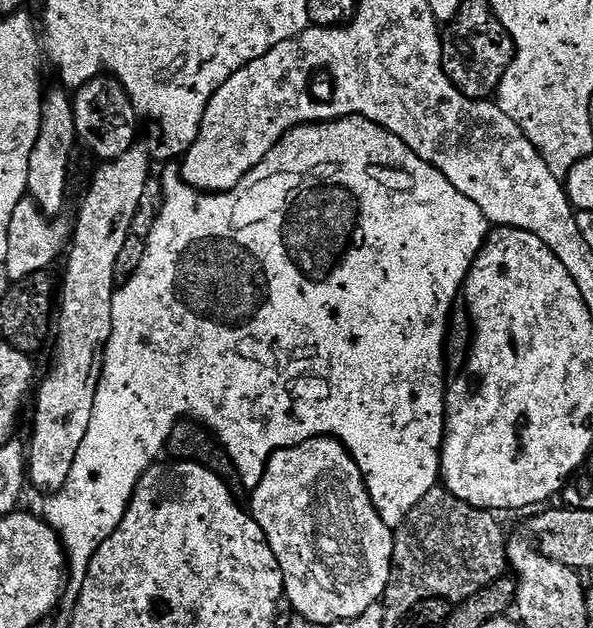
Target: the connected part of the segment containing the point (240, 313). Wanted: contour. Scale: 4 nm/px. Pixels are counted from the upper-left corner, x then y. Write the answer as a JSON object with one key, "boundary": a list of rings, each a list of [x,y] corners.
{"boundary":[[[337,118],[334,122],[311,122],[309,126],[297,126],[296,129],[290,130],[278,141],[276,148],[272,148],[272,152],[268,152],[268,156],[264,156],[264,160],[260,164],[256,164],[256,168],[252,168],[252,172],[248,172],[248,176],[244,176],[244,180],[240,180],[240,184],[236,184],[236,188],[227,190],[225,194],[208,194],[200,190],[193,190],[192,187],[182,181],[182,175],[177,165],[170,164],[167,166],[170,167],[162,174],[162,194],[166,199],[163,200],[162,207],[158,210],[158,219],[155,220],[150,234],[145,235],[146,251],[144,252],[144,260],[140,260],[140,268],[136,268],[136,272],[130,279],[121,283],[114,292],[114,299],[112,300],[112,336],[106,345],[106,359],[102,365],[102,379],[96,388],[96,408],[92,408],[92,424],[88,424],[88,433],[84,435],[84,444],[80,444],[80,452],[76,452],[76,464],[72,464],[72,472],[68,472],[68,480],[62,485],[61,490],[51,493],[47,497],[50,499],[47,500],[46,511],[44,511],[46,523],[62,539],[62,546],[66,549],[68,585],[60,603],[61,609],[63,611],[66,609],[66,612],[73,611],[74,605],[78,603],[78,592],[84,584],[86,573],[92,564],[95,552],[100,548],[100,544],[104,544],[104,540],[108,540],[108,536],[112,536],[112,532],[116,532],[120,520],[124,520],[126,509],[130,507],[130,501],[138,482],[143,474],[159,461],[158,453],[161,455],[165,451],[168,436],[179,420],[201,422],[207,430],[213,433],[214,437],[221,442],[222,449],[226,451],[231,462],[234,463],[234,467],[238,469],[238,475],[242,477],[243,484],[245,484],[247,491],[250,492],[253,492],[260,484],[268,460],[278,450],[287,450],[296,444],[304,444],[310,438],[337,438],[339,442],[346,445],[347,450],[356,460],[356,464],[362,473],[362,479],[366,482],[372,504],[378,509],[378,514],[384,520],[384,524],[388,524],[391,528],[401,526],[409,513],[416,508],[416,504],[424,499],[429,490],[437,487],[440,482],[442,439],[446,436],[446,383],[448,381],[446,329],[450,326],[450,309],[453,308],[454,301],[457,298],[459,301],[466,284],[466,278],[474,267],[478,253],[482,251],[482,247],[486,244],[488,223],[484,212],[480,212],[480,208],[476,208],[476,204],[472,204],[472,200],[468,200],[468,196],[464,196],[464,192],[456,192],[456,188],[452,188],[452,184],[448,184],[448,176],[444,176],[439,170],[432,168],[432,164],[420,160],[420,156],[416,156],[416,152],[412,152],[412,148],[408,148],[408,144],[404,144],[404,140],[400,140],[400,136],[392,136],[392,132],[380,128],[367,118]]]}

